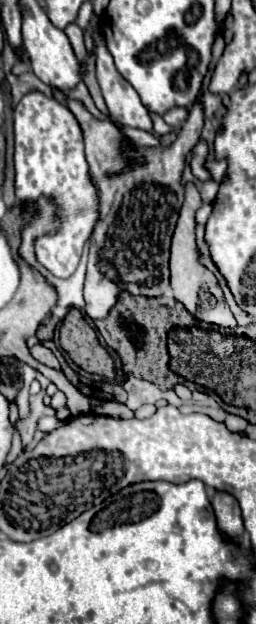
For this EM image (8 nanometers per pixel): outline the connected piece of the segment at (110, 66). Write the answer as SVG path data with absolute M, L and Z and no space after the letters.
M94 30L92 40L96 52L96 78L112 118L116 118L124 126L152 130L152 120L148 116L146 106L140 102L136 90L116 70L114 58L106 48L104 36L98 34L98 30Z

